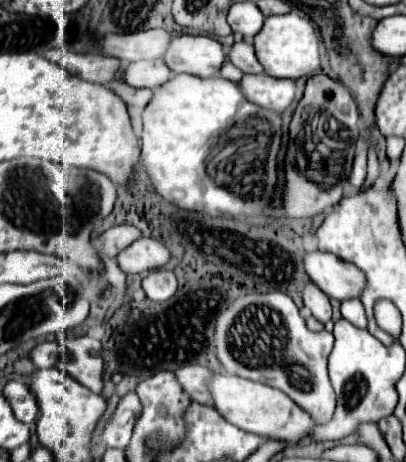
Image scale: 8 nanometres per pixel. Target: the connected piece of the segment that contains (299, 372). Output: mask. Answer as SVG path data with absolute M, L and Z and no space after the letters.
M284 292L238 296L216 316L214 352L224 370L282 390L304 408L316 424L328 424L336 408L336 394L326 370L332 344L334 336L330 332L308 330L298 306Z

